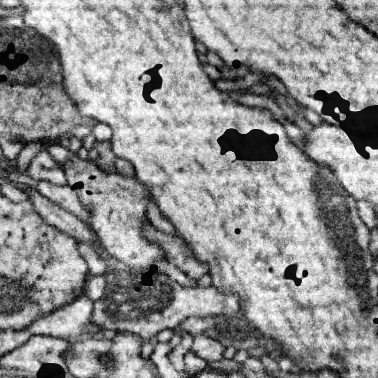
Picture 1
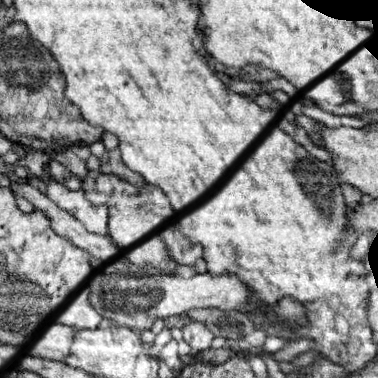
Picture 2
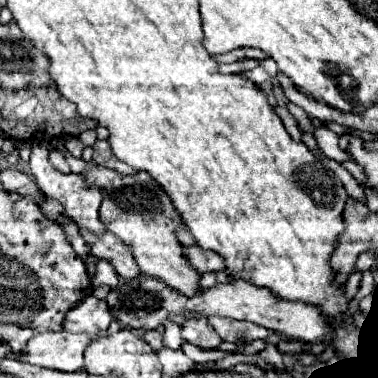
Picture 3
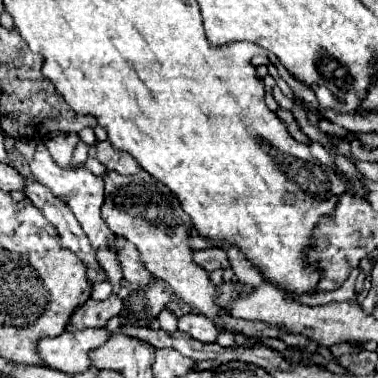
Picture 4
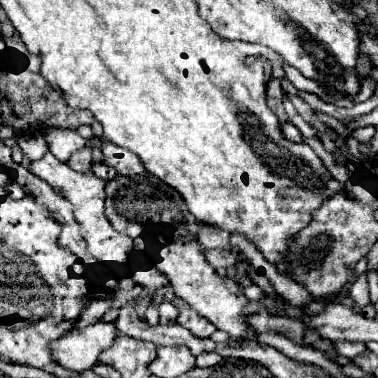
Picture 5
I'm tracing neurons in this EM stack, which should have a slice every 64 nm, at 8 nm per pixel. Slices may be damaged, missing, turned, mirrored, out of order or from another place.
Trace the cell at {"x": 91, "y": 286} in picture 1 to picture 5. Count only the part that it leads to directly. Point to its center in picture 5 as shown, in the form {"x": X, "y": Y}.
{"x": 84, "y": 191}

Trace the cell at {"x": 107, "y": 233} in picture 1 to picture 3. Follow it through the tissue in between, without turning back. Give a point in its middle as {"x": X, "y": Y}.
{"x": 143, "y": 216}

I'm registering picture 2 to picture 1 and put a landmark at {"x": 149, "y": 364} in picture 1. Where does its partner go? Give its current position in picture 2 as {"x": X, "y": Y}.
{"x": 145, "y": 360}

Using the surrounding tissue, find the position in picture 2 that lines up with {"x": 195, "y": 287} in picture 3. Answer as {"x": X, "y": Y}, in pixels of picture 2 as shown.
{"x": 185, "y": 278}

